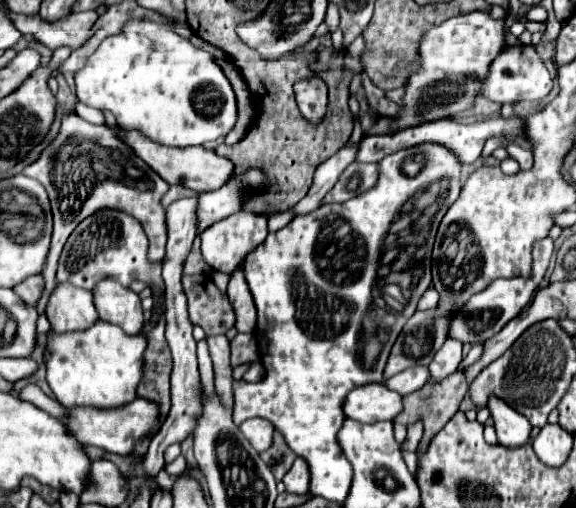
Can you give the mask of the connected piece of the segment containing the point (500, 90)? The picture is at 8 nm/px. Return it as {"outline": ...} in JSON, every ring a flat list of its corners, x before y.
{"outline":[[520,45,520,47,506,47,490,65,490,77,486,79,486,85,482,89,482,95,498,101,498,103,514,103,514,101,540,101,552,91,552,77,548,69,544,67,542,59,538,57,536,49,532,45]]}

